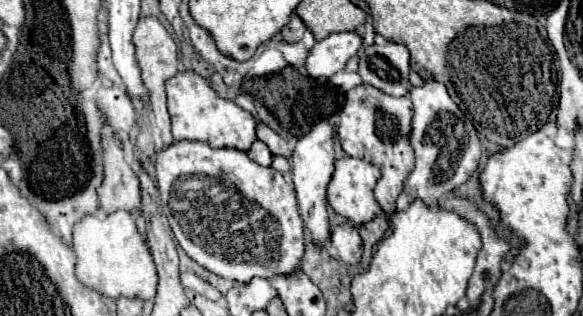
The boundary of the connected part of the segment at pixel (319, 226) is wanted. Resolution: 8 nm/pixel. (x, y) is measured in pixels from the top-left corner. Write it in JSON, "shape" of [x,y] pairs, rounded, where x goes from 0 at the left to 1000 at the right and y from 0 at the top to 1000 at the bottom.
{"shape":[[[561,380],[547,386],[527,430],[509,443],[503,468],[503,500],[499,500],[499,570],[509,608],[509,652],[520,690],[520,709],[527,734],[533,741],[533,759],[554,785],[568,759],[568,709],[564,709],[564,677],[561,677],[561,627],[557,601],[571,551],[571,411]]]}

